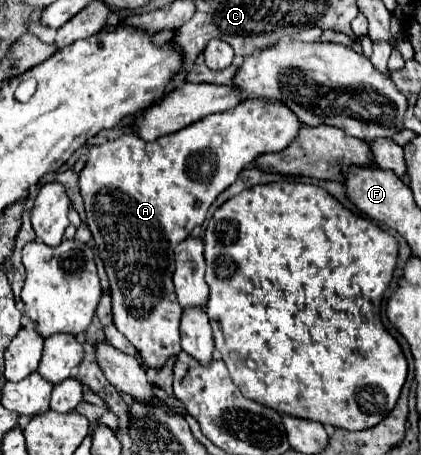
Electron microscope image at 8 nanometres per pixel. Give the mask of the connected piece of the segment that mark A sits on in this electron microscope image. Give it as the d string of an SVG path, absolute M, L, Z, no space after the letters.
M247 99L227 113L203 117L181 131L157 137L155 141L145 143L137 133L127 133L115 141L107 141L89 149L89 159L79 173L79 187L85 199L87 225L93 233L99 257L105 263L111 283L113 323L117 331L137 347L141 359L149 367L159 369L169 357L175 357L181 351L179 319L183 309L175 297L173 287L175 247L193 231L195 225L205 221L207 209L217 199L217 195L233 185L249 163L253 163L259 155L285 149L297 133L299 119L289 107L279 101Z

